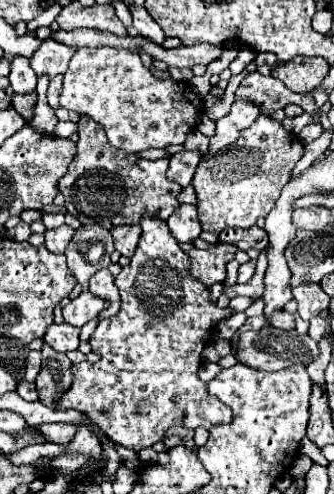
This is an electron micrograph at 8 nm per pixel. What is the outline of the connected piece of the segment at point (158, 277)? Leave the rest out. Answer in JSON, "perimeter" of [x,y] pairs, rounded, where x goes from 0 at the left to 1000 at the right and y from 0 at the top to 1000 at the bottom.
{"perimeter":[[[428,435],[416,455],[428,472],[404,516],[392,520],[392,532],[344,561],[344,577],[362,593],[362,626],[344,642],[302,646],[266,690],[278,715],[302,727],[290,735],[219,739],[213,783],[165,808],[165,828],[231,828],[254,836],[338,897],[398,909],[404,917],[434,905],[458,905],[518,860],[554,868],[632,868],[650,856],[692,852],[692,828],[614,791],[614,775],[590,763],[590,747],[602,739],[602,711],[620,682],[644,670],[644,658],[662,646],[698,638],[686,621],[656,626],[638,617],[626,609],[626,585],[566,557],[566,524],[512,480],[494,447],[464,443],[464,435]]]}

